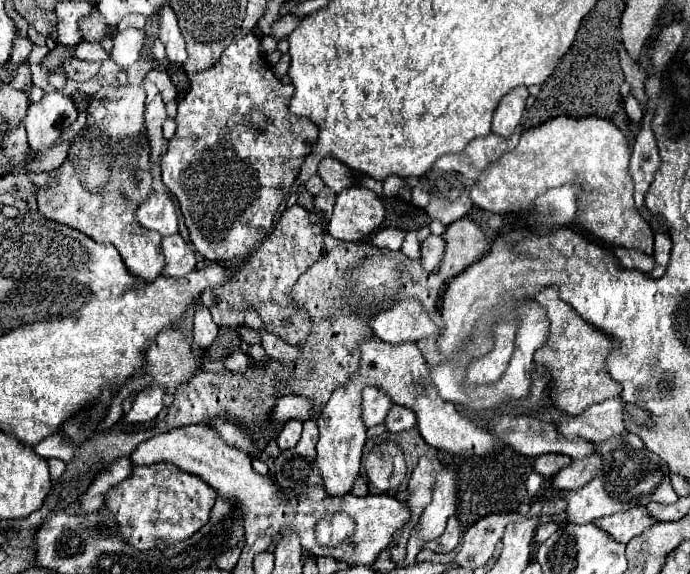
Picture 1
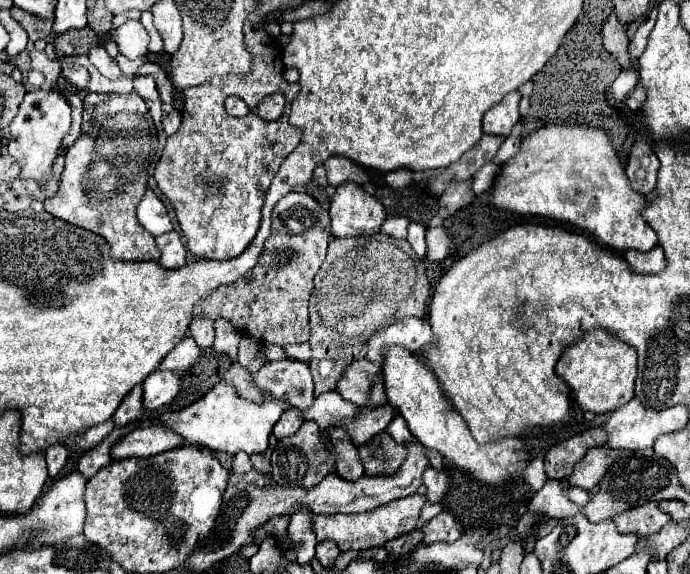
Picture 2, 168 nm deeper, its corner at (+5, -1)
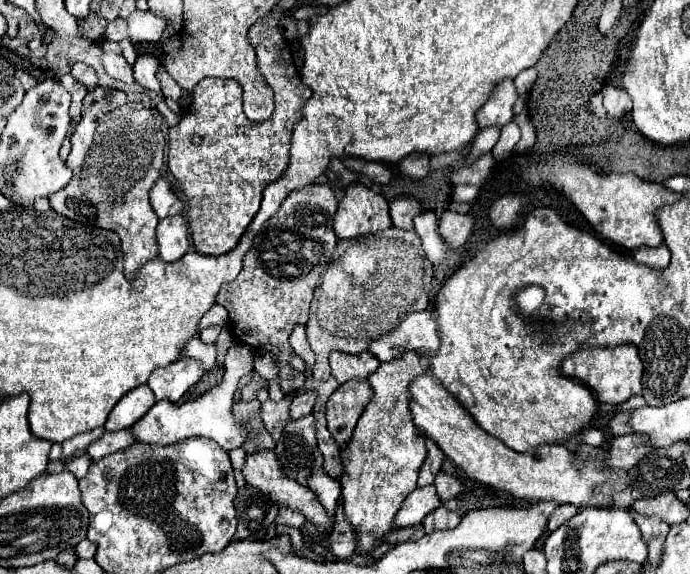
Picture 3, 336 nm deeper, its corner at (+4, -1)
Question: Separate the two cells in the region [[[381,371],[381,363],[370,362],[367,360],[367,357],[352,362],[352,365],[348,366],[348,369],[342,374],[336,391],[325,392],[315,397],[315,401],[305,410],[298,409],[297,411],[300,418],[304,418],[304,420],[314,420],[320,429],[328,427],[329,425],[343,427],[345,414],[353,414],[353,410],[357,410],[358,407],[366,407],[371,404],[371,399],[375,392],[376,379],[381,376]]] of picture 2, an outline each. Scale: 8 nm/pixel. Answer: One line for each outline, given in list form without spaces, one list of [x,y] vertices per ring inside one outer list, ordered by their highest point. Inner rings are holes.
[[[367,357],[352,362],[342,374],[336,391],[343,400],[357,407],[369,406],[374,396],[376,379],[381,376],[381,371],[381,363],[370,362]]]
[[[337,391],[325,392],[317,397],[315,401],[305,410],[298,409],[300,418],[314,420],[320,429],[330,426],[343,427],[345,414],[353,414],[357,405],[343,400]]]

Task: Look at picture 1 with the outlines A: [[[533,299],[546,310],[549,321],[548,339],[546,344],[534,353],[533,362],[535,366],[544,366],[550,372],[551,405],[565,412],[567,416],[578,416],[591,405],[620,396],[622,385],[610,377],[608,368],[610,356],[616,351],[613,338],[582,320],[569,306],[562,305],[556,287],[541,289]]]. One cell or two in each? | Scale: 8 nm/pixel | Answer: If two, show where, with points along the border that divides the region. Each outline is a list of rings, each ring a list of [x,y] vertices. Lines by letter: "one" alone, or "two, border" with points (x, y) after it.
A: one

